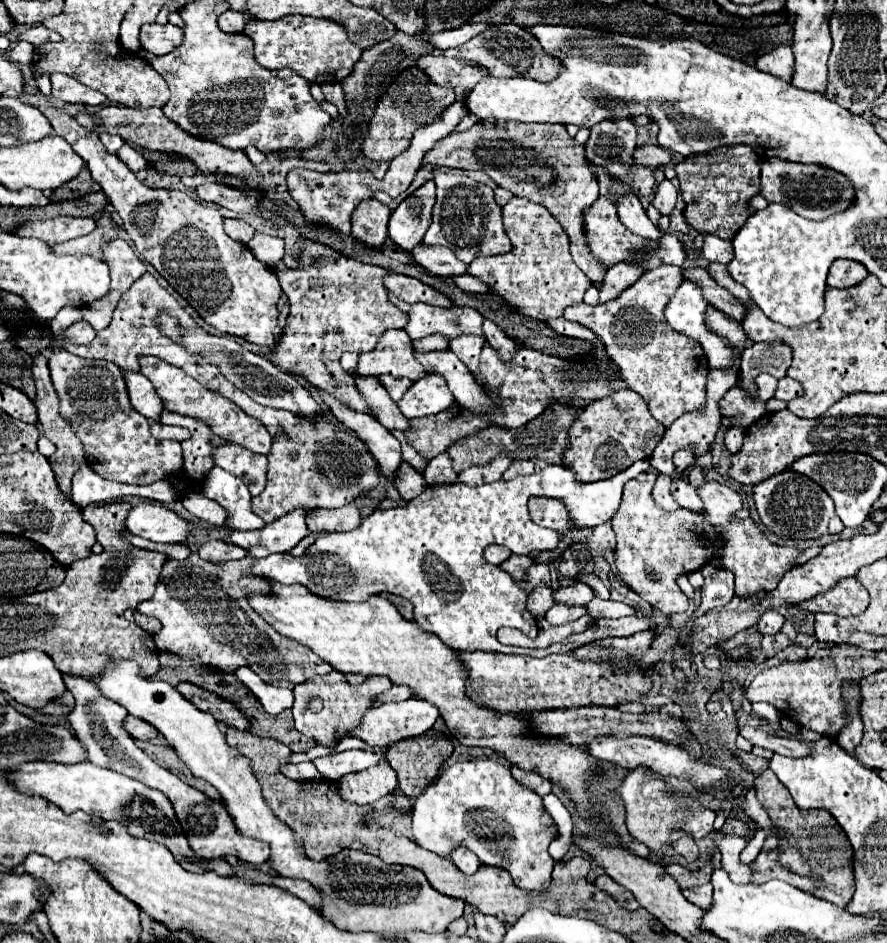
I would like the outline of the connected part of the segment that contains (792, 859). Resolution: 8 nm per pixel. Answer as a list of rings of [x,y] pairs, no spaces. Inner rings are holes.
[[[780,841],[780,847],[782,847],[780,857],[778,857],[778,863],[780,863],[780,865],[792,869],[792,871],[798,873],[798,875],[812,875],[808,863],[804,863],[804,861],[800,859],[800,853],[796,851],[796,847],[786,847],[782,841]]]

